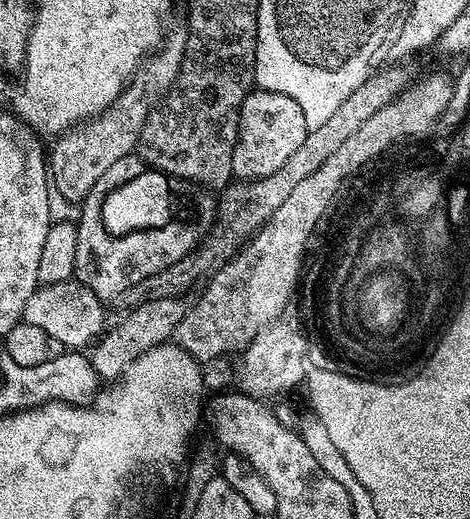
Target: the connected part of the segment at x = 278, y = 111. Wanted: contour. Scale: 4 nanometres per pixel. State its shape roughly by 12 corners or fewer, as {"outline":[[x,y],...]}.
{"outline":[[252,90],[238,109],[236,177],[281,170],[308,134],[294,96]]}

